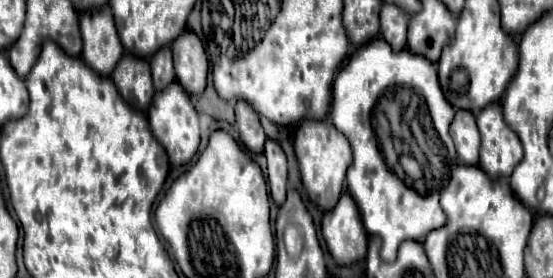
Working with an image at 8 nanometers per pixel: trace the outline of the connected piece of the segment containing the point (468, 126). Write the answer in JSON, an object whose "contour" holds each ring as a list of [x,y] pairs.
{"contour":[[[457,109],[451,123],[451,137],[459,161],[465,165],[475,165],[479,161],[479,129],[475,127],[475,115],[471,115],[471,111]]]}

